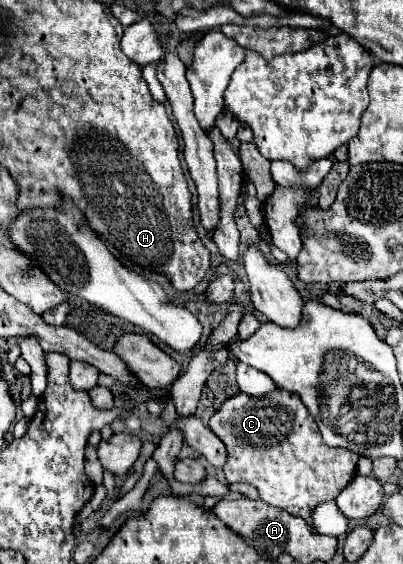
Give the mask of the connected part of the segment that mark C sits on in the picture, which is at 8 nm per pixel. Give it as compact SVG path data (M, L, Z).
M276 388L274 392L270 392L266 396L260 396L260 398L244 394L244 392L228 398L218 408L218 412L210 418L208 428L226 446L228 460L224 464L224 474L226 474L228 484L246 482L246 484L256 486L262 502L266 502L270 506L276 506L276 508L282 508L282 510L286 510L294 516L304 518L310 524L314 534L318 534L318 530L312 524L314 508L322 502L334 500L346 488L346 484L356 476L358 456L350 450L344 450L344 448L326 446L322 436L320 436L320 430L318 430L316 422L312 420L310 412L302 404L300 396L290 394L286 390L280 390L280 388Z

